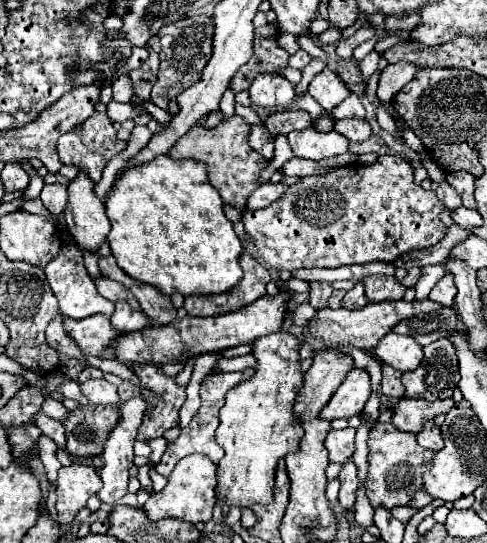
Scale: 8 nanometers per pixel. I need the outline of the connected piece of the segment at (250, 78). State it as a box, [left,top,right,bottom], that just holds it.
[231,23,289,93]

